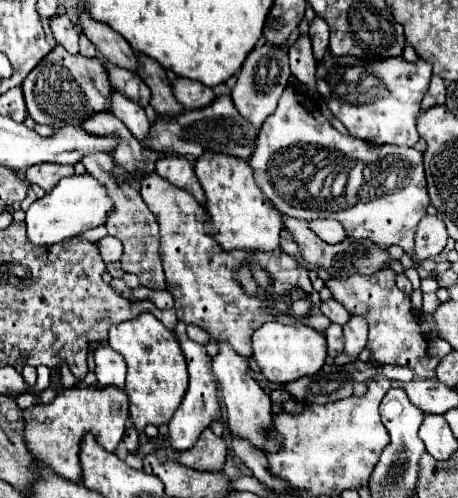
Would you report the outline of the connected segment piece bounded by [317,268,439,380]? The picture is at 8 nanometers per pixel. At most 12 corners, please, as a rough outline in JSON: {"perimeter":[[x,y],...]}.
{"perimeter":[[391,268],[331,280],[347,312],[367,320],[371,362],[407,366],[421,380],[439,358]]}

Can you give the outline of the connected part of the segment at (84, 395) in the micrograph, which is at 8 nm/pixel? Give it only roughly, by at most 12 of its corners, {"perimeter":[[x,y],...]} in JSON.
{"perimeter":[[69,388],[23,410],[29,452],[81,480],[91,432],[117,450],[129,418],[119,388]]}

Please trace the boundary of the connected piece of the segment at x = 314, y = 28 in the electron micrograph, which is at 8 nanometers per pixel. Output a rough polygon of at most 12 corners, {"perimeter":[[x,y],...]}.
{"perimeter":[[319,16],[309,26],[313,56],[321,62],[329,46],[329,26]]}

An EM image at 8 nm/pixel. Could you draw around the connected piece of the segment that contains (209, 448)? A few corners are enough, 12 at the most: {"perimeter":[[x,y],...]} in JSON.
{"perimeter":[[205,428],[175,460],[193,470],[221,472],[227,444]]}

